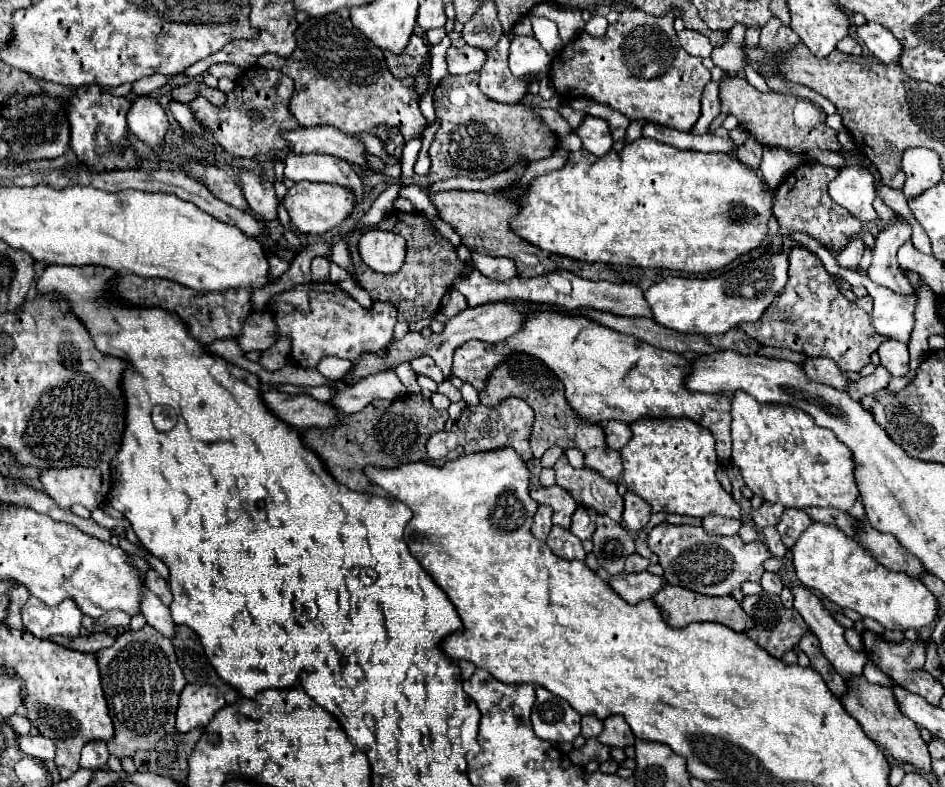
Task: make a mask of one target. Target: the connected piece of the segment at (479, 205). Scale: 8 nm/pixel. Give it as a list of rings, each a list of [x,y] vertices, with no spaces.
[[[452,190],[452,192],[438,192],[436,196],[430,196],[432,204],[438,208],[440,218],[444,222],[448,222],[454,232],[460,234],[462,244],[466,248],[470,248],[472,252],[480,252],[480,254],[488,254],[488,256],[496,256],[496,258],[510,258],[514,260],[518,274],[522,278],[530,278],[530,276],[542,276],[542,274],[550,274],[554,270],[568,270],[576,276],[588,278],[588,280],[610,280],[610,282],[622,282],[622,276],[618,276],[618,272],[614,272],[610,266],[604,264],[588,264],[588,262],[578,262],[578,260],[570,260],[570,258],[562,258],[562,256],[554,256],[548,252],[542,252],[540,248],[528,244],[526,240],[522,240],[520,236],[516,236],[510,228],[510,220],[520,212],[520,206],[516,202],[504,200],[502,196],[496,194],[484,194],[484,192],[464,192],[464,190]]]

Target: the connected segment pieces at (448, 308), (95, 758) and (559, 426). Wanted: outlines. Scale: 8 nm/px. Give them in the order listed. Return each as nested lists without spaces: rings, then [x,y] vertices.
[[[450,290],[448,296],[444,296],[444,300],[442,300],[442,312],[444,312],[448,318],[456,316],[456,314],[462,312],[464,308],[468,308],[468,302],[466,302],[466,298],[464,298],[460,292],[456,292],[456,290]]]
[[[88,742],[82,748],[80,768],[104,768],[108,760],[108,748],[104,742]]]
[[[514,352],[488,374],[486,388],[480,390],[480,402],[488,406],[496,406],[496,402],[506,400],[508,396],[522,398],[524,402],[528,402],[528,406],[536,414],[532,436],[530,436],[530,448],[534,458],[540,458],[552,446],[562,446],[564,450],[580,448],[584,452],[584,460],[588,468],[598,470],[600,474],[604,474],[604,478],[610,478],[610,480],[620,478],[622,474],[620,450],[608,448],[604,428],[600,424],[588,424],[576,412],[572,412],[572,408],[566,402],[562,382],[554,376],[554,372],[542,360],[528,354]]]

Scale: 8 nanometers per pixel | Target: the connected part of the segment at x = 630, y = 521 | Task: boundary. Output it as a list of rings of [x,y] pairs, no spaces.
[[[626,492],[624,494],[624,524],[630,532],[642,530],[650,520],[650,504],[644,502],[638,494]]]

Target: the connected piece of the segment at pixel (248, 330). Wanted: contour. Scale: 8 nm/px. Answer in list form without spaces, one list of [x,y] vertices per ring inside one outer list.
[[[267,309],[254,311],[254,314],[246,320],[244,332],[240,336],[242,350],[268,350],[276,342],[276,322],[272,312]]]

